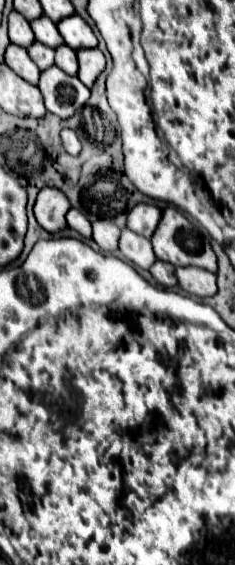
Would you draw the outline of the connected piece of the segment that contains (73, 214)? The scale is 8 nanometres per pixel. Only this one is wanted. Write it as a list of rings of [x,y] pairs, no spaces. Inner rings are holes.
[[[70,209],[68,211],[68,227],[74,229],[74,231],[78,231],[86,239],[92,237],[92,225],[86,219],[86,215],[82,211],[78,211],[78,209]]]

